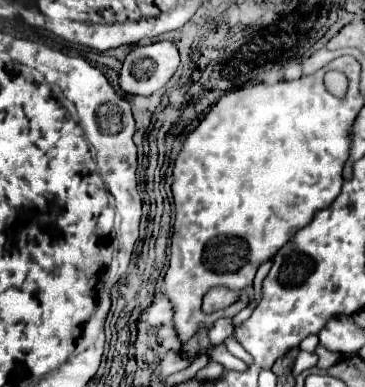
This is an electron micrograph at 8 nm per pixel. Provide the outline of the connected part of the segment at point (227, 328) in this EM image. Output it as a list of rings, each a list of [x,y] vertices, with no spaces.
[[[219,318],[211,328],[211,344],[221,344],[233,334],[233,318]]]

